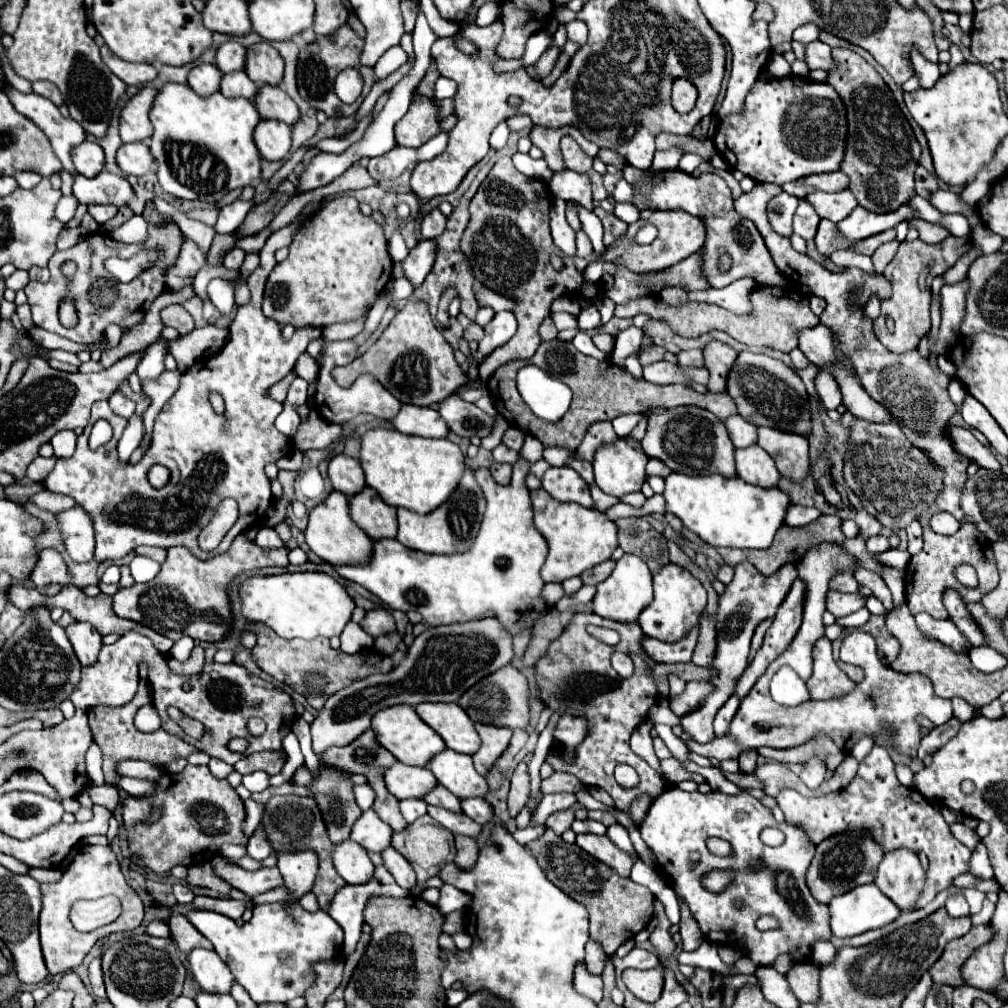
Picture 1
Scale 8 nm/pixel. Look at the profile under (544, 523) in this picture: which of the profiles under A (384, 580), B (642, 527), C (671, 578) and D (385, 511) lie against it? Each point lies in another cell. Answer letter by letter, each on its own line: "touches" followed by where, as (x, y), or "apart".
A: touches (543, 538)
B: touches (616, 534)
C: apart
D: apart

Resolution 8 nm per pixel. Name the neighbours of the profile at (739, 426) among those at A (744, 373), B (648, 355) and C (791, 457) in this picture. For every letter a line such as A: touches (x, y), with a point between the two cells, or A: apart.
A: touches (748, 420)
B: apart
C: touches (757, 435)

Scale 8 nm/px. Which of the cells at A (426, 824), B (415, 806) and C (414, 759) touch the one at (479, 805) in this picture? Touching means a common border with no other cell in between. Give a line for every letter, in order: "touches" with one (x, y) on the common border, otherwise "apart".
A: apart
B: apart
C: apart

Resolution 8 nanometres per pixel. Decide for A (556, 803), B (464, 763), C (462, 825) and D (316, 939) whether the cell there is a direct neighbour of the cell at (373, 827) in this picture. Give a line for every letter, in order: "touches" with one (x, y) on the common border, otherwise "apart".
A: apart
B: apart
C: apart
D: apart

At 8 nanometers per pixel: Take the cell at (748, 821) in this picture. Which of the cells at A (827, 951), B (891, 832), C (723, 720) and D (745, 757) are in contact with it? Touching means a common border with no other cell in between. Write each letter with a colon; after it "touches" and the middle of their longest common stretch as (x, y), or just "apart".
A: touches (813, 947)
B: touches (802, 829)
C: apart
D: apart

